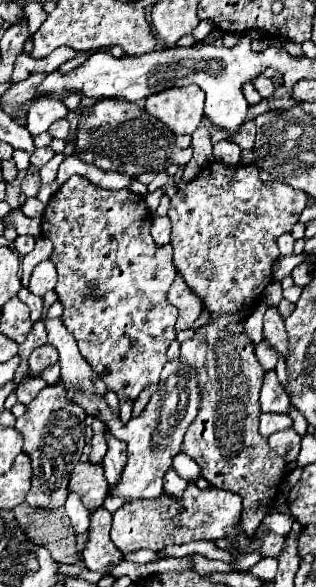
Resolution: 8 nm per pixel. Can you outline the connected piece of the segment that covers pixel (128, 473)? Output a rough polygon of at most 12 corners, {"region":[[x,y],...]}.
{"region":[[167,361],[157,393],[127,425],[101,395],[65,385],[127,443],[111,497],[157,499],[197,413],[195,371]]}

